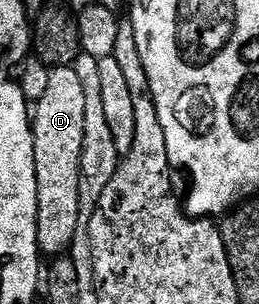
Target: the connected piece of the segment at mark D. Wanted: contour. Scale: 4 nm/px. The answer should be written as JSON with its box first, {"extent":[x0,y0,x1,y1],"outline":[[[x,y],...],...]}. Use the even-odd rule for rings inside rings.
{"extent":[34,65,85,259],"outline":[[[57,65],[50,70],[45,95],[34,102],[35,166],[37,167],[37,239],[39,252],[54,259],[68,252],[75,232],[80,232],[79,163],[85,133],[85,90],[74,67]]]}

